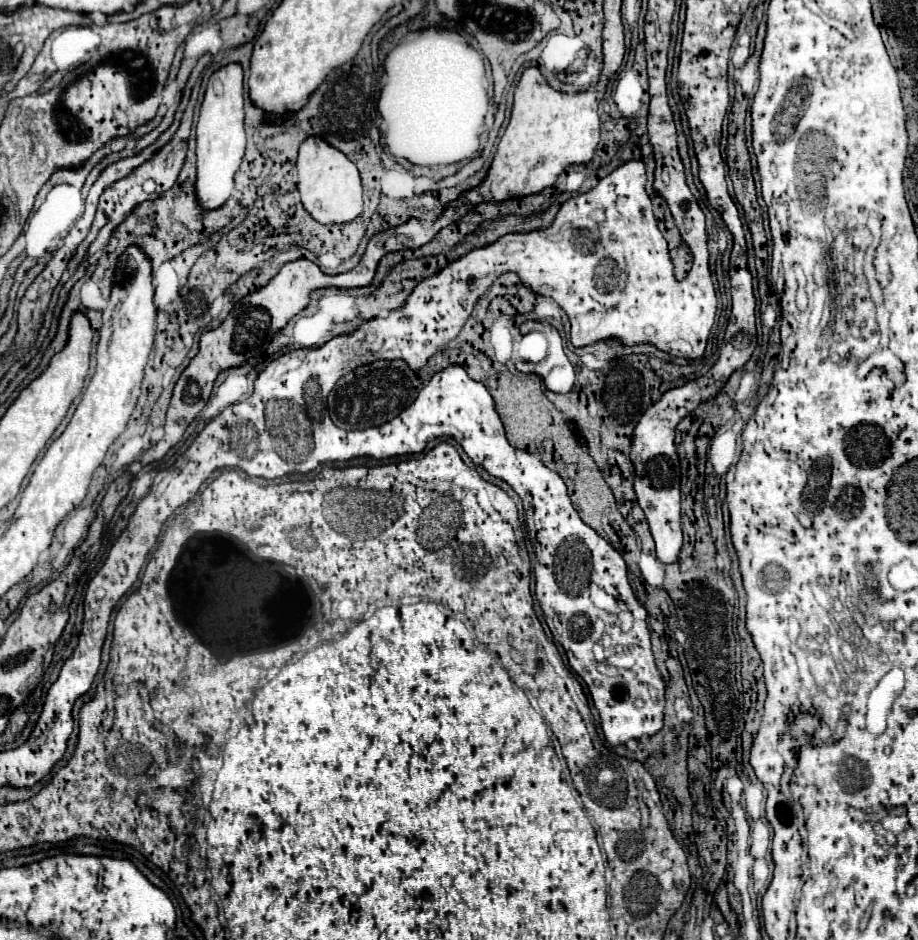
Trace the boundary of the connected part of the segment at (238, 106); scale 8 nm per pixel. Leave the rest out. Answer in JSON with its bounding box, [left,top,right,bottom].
[196,63,246,211]

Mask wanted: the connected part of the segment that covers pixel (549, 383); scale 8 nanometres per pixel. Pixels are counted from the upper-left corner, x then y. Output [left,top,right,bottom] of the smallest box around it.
[516,321,574,393]

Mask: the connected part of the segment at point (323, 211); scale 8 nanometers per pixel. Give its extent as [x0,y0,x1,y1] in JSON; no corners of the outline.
[298,137,362,223]

